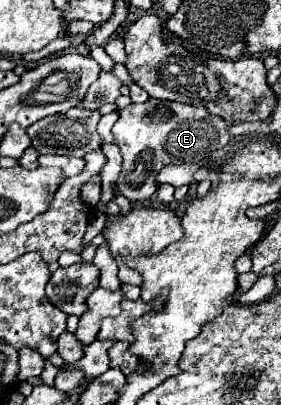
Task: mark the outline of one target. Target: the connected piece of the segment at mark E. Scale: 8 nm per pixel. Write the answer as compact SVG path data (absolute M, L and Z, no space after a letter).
M149 98L143 104L129 104L119 112L119 120L113 126L115 144L121 148L121 156L123 156L123 172L115 184L115 192L127 196L131 202L149 200L157 192L157 174L163 166L209 160L215 150L223 148L227 142L233 140L229 128L231 128L231 122L227 122L221 116L213 116L205 108L197 108L197 106L153 100L153 98Z

